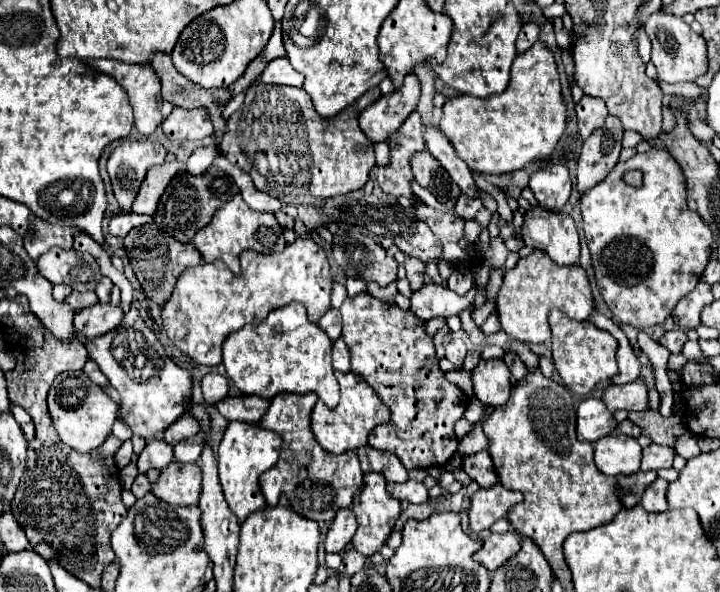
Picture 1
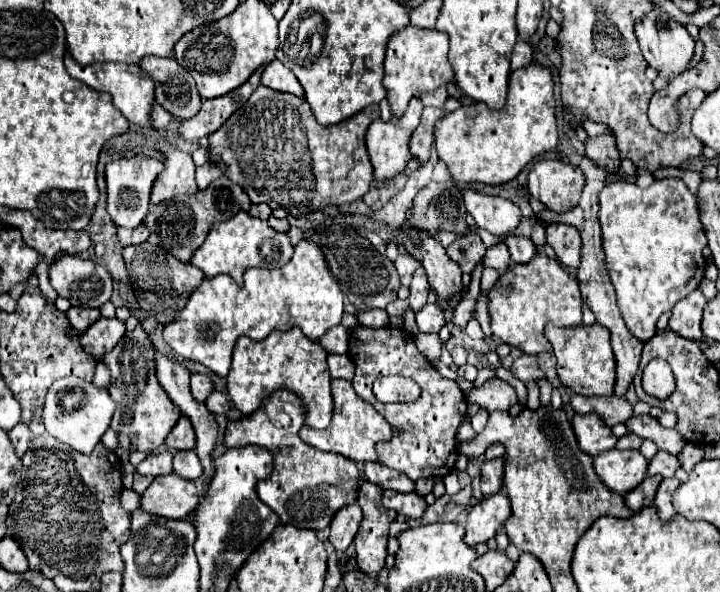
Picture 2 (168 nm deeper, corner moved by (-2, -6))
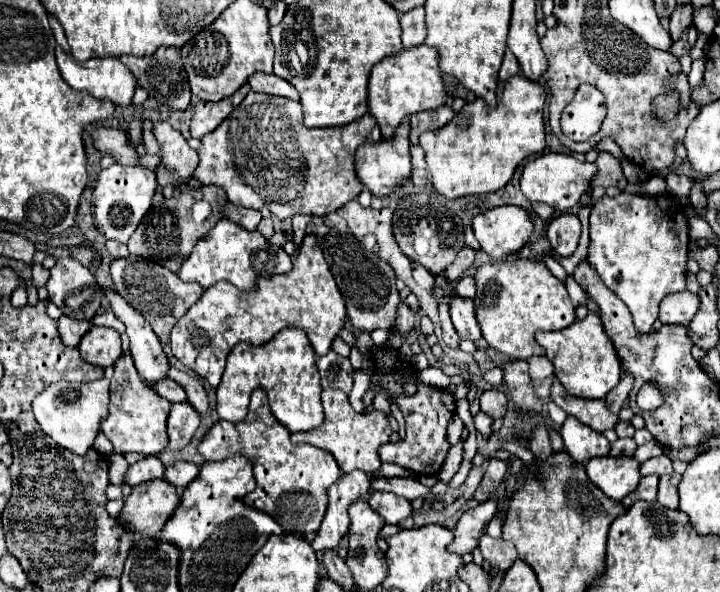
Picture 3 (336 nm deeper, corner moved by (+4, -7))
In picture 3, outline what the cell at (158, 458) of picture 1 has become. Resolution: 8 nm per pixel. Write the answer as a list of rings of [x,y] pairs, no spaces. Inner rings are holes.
[[[148,456],[136,464],[130,466],[128,474],[126,474],[126,482],[136,486],[136,484],[142,484],[146,480],[154,480],[154,478],[162,478],[164,476],[164,470],[166,466],[160,462],[160,458],[156,456]]]

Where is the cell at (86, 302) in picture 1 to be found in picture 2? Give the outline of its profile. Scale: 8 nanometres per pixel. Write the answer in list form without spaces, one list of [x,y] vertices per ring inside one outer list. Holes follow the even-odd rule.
[[[70,307],[70,311],[66,315],[68,315],[68,321],[72,323],[72,327],[78,333],[86,331],[94,321],[100,319],[100,311],[98,309],[86,309],[86,307]]]

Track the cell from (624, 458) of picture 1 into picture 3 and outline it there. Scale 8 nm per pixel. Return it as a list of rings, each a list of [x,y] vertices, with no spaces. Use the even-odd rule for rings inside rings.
[[[602,456],[586,464],[588,478],[612,500],[622,500],[640,482],[640,462],[630,456]]]

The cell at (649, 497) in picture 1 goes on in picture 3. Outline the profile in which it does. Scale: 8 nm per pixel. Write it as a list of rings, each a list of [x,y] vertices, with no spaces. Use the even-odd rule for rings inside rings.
[[[672,472],[670,476],[660,476],[658,484],[658,502],[666,508],[678,508],[678,482],[680,474]]]

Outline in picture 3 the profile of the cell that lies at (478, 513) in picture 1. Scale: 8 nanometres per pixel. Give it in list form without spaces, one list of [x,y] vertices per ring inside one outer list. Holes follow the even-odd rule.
[[[494,498],[478,504],[476,508],[466,510],[454,528],[454,540],[448,546],[450,552],[456,552],[456,554],[472,552],[478,546],[478,540],[486,532],[486,526],[494,518],[494,514],[496,514]]]

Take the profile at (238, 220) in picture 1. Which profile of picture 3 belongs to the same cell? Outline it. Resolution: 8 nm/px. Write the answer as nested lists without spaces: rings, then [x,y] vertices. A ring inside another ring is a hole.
[[[222,218],[198,244],[194,252],[182,262],[178,276],[186,282],[198,282],[202,288],[208,288],[220,280],[232,282],[240,290],[254,290],[256,278],[270,278],[292,268],[292,258],[284,252],[282,246],[266,240],[258,230],[250,232],[228,218]]]

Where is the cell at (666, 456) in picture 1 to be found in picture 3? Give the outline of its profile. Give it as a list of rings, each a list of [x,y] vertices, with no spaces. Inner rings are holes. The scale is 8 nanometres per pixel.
[[[666,454],[656,456],[656,458],[650,458],[650,460],[642,462],[640,474],[642,474],[642,476],[648,476],[648,474],[658,474],[658,476],[662,476],[662,474],[672,474],[672,460],[670,460]]]

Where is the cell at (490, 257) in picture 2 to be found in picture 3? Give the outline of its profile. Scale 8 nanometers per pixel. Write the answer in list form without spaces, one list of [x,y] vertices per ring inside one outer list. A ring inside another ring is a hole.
[[[472,276],[460,278],[460,282],[456,284],[456,292],[458,292],[460,296],[470,296],[470,298],[475,298],[476,284],[474,278],[472,278]]]

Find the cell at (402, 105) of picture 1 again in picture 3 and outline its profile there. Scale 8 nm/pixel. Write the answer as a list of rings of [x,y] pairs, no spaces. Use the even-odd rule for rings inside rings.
[[[404,118],[402,124],[396,128],[394,136],[390,140],[380,140],[376,144],[366,142],[356,150],[356,174],[360,182],[376,196],[386,196],[390,192],[396,192],[396,188],[404,186],[410,178],[410,144],[408,144],[408,132],[410,132],[410,118]]]

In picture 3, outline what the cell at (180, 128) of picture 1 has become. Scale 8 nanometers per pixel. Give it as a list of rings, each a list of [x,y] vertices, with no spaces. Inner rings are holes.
[[[244,84],[230,98],[224,98],[220,102],[196,102],[194,116],[190,122],[190,134],[194,138],[202,138],[204,134],[212,132],[244,100],[248,92],[250,92],[250,84]]]

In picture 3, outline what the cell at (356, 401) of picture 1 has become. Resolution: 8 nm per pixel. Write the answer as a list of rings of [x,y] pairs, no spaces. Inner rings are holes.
[[[322,390],[322,404],[324,404],[324,422],[316,430],[310,432],[296,432],[290,436],[292,442],[306,442],[316,448],[328,450],[334,454],[338,466],[342,472],[352,472],[352,470],[362,470],[362,472],[378,472],[380,470],[380,458],[378,458],[378,448],[390,440],[392,428],[388,418],[378,412],[354,412],[354,408],[348,402],[348,394],[342,394],[342,390]]]

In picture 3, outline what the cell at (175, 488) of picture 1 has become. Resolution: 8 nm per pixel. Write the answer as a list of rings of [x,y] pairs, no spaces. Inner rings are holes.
[[[164,478],[142,482],[126,498],[120,520],[144,536],[158,536],[178,504],[178,490]]]

